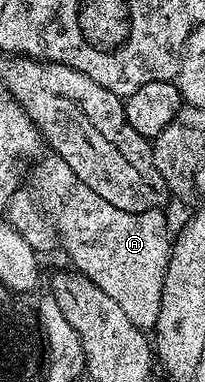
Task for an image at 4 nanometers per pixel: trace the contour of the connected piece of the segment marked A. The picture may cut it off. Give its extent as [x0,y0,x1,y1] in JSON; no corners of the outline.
[35,154,171,329]

